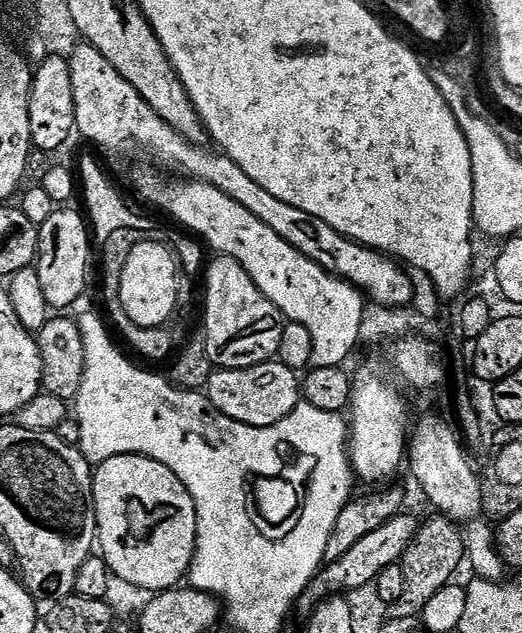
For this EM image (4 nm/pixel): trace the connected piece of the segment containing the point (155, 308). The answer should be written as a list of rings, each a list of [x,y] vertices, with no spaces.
[[[141,243],[128,255],[120,277],[120,301],[124,313],[141,327],[161,327],[175,318],[174,310],[178,307],[178,271],[180,263],[169,251],[166,243]]]

